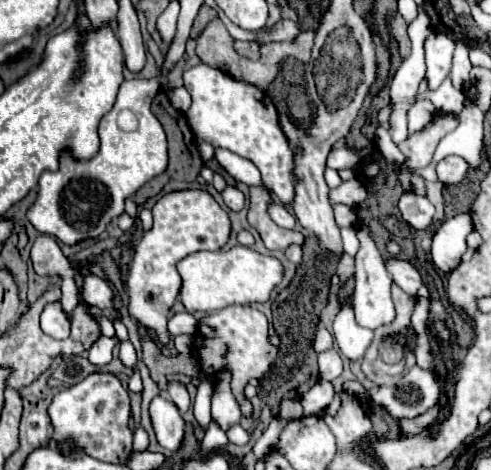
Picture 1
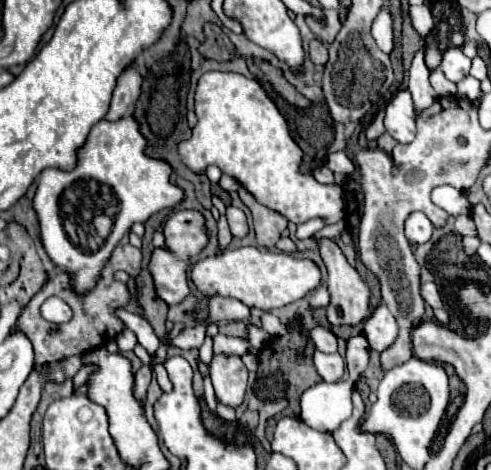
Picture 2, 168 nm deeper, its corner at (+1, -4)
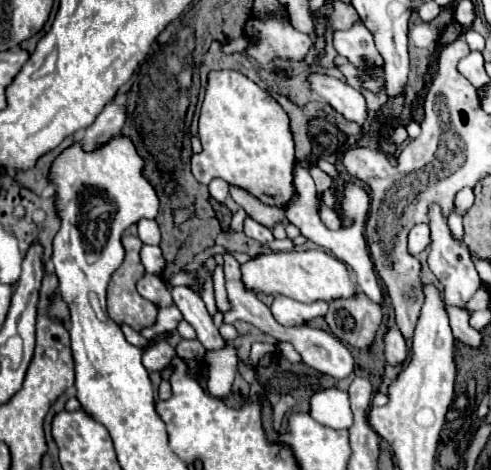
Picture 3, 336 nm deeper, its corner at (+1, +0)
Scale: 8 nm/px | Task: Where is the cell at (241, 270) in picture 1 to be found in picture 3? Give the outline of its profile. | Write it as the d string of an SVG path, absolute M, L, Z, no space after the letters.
M321 249L291 251L291 253L261 253L255 259L241 265L241 273L245 285L255 293L259 291L269 295L281 293L301 303L313 303L313 301L329 303L333 299L353 297L357 293L357 285L351 279L347 265Z

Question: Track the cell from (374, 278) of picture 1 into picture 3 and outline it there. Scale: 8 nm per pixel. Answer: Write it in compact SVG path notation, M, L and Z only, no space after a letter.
M389 327L385 333L385 355L393 367L401 367L407 359L407 343L397 327Z

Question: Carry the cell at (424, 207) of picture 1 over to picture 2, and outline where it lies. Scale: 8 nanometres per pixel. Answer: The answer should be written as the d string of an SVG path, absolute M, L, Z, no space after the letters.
M413 211L409 213L407 221L405 221L405 235L409 241L415 241L415 243L425 243L431 239L431 233L433 233L433 223L429 221L429 217L421 211Z

